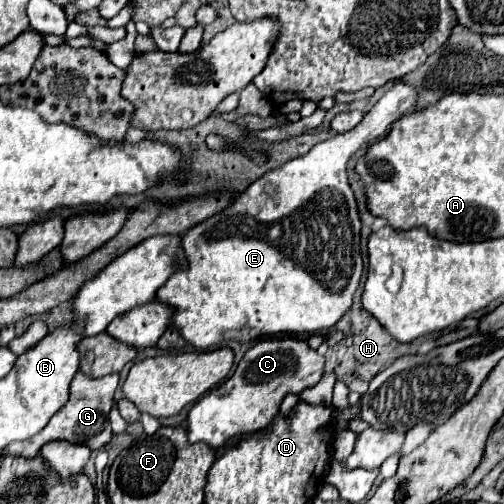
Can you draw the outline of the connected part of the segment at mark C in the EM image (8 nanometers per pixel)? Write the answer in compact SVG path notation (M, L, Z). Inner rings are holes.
M266 338L256 342L244 358L238 362L232 378L202 396L186 418L188 442L204 442L212 450L224 446L232 436L256 432L266 428L286 394L298 394L308 386L314 386L324 374L324 356L298 338Z

